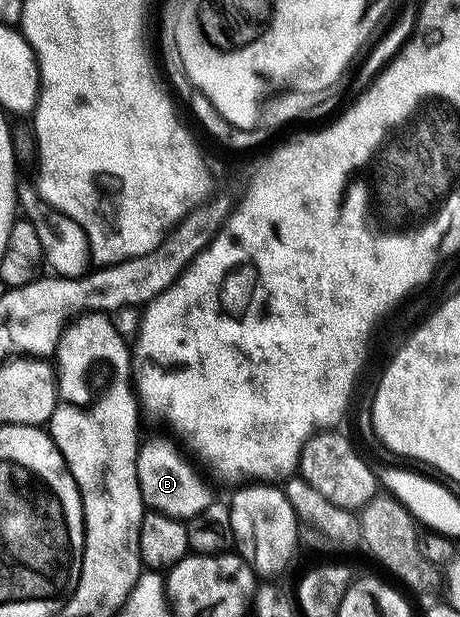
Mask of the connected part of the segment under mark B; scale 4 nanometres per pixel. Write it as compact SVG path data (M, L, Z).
M153 440L138 447L137 477L146 509L162 512L164 516L188 522L201 515L211 503L209 488L201 481L200 474L165 440Z

